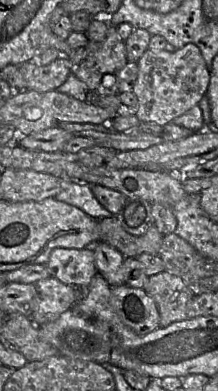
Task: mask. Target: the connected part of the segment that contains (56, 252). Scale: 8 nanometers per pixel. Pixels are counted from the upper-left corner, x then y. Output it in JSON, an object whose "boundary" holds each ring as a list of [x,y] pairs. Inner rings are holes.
{"boundary":[[[55,248],[46,263],[52,277],[75,288],[87,288],[97,273],[92,248]]]}

